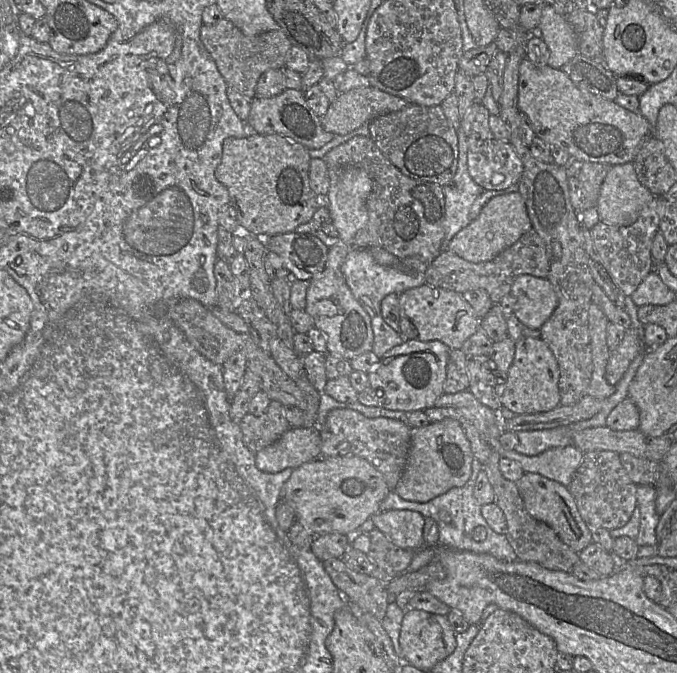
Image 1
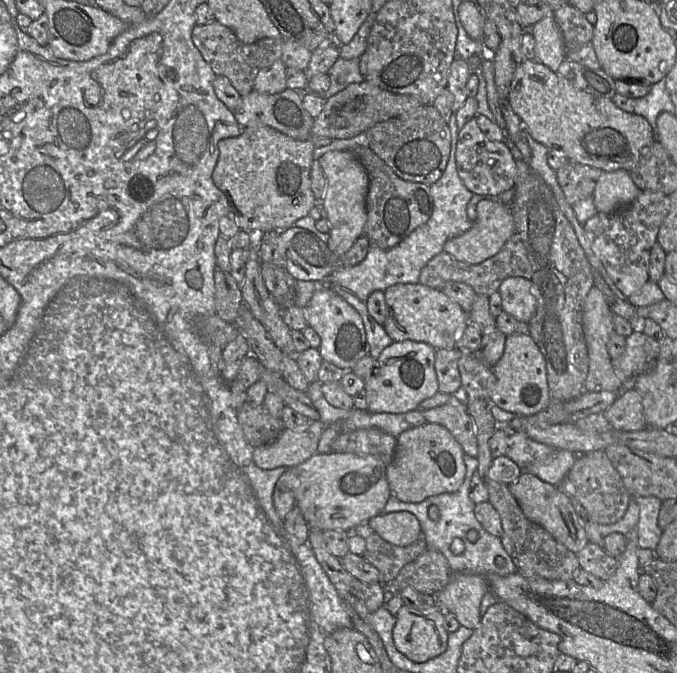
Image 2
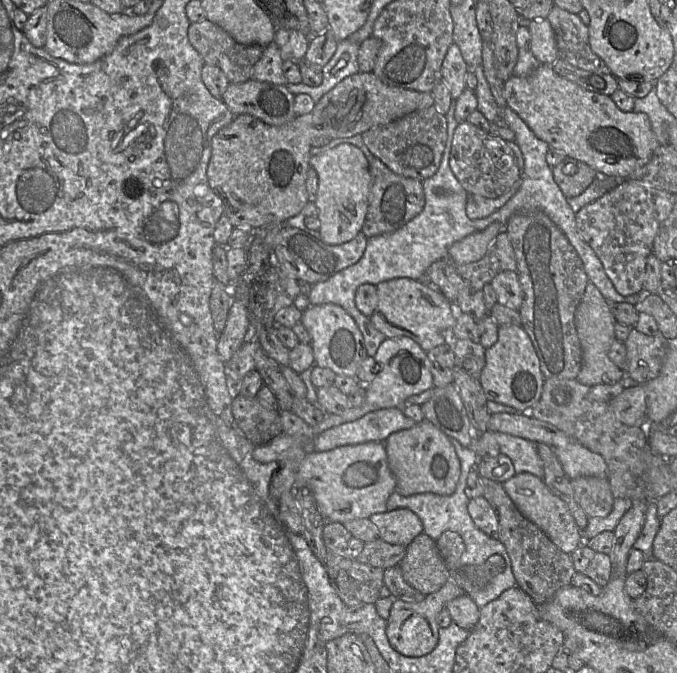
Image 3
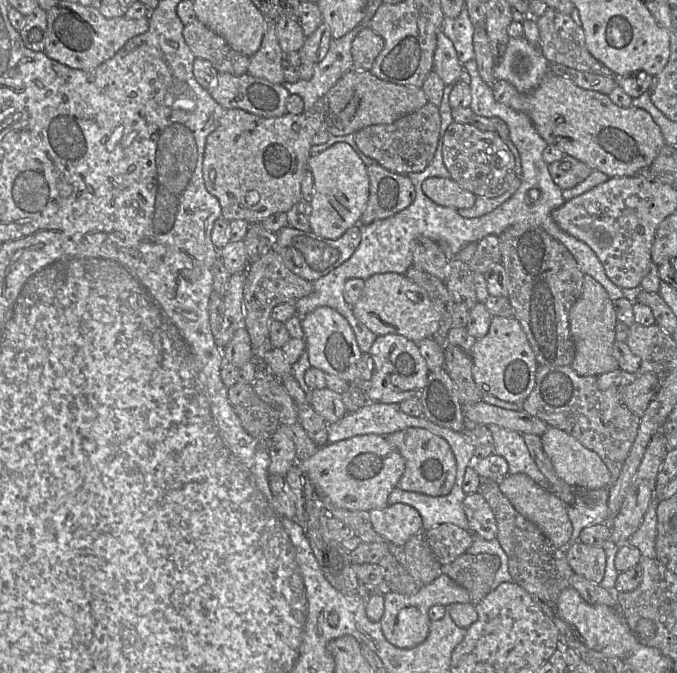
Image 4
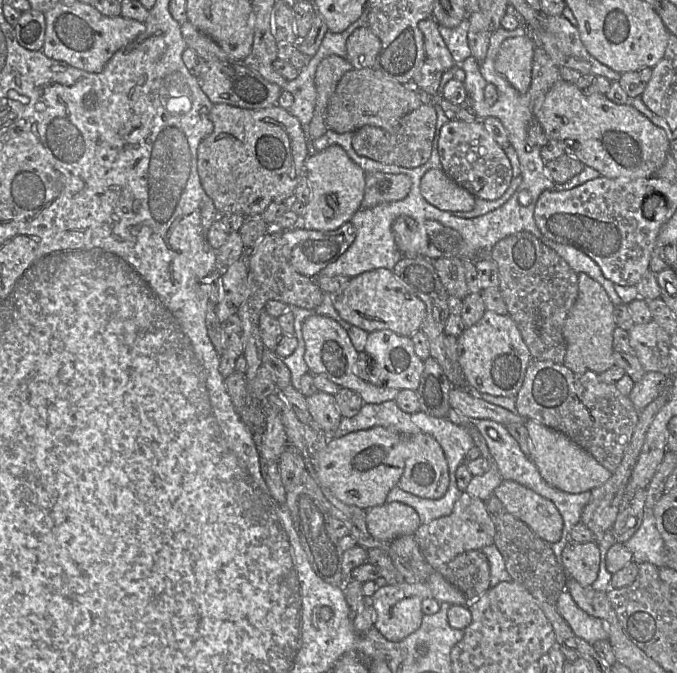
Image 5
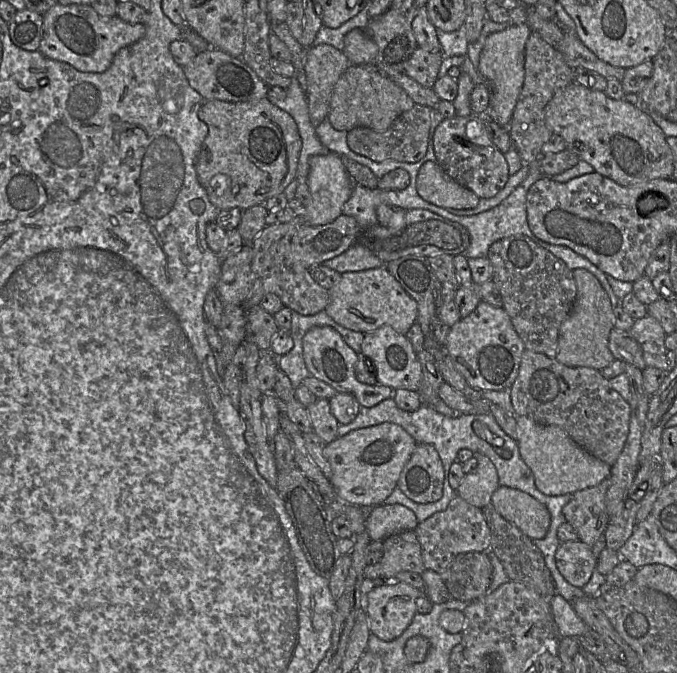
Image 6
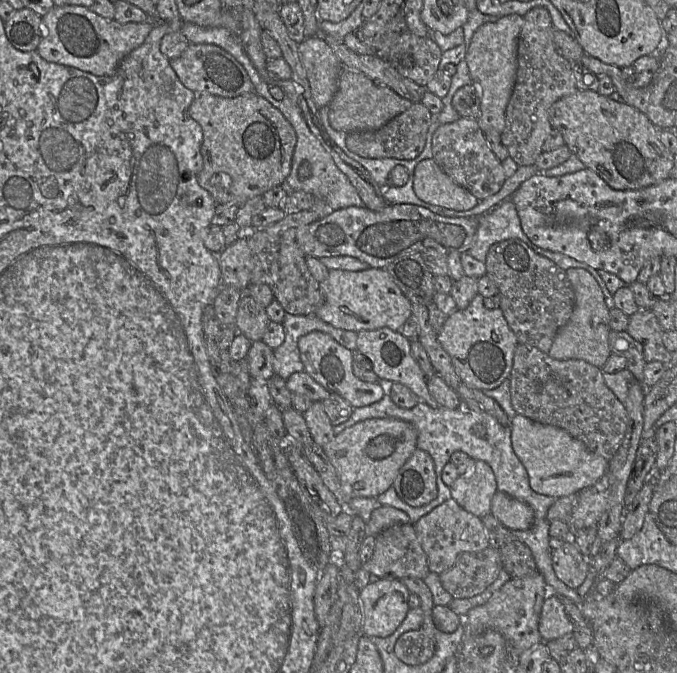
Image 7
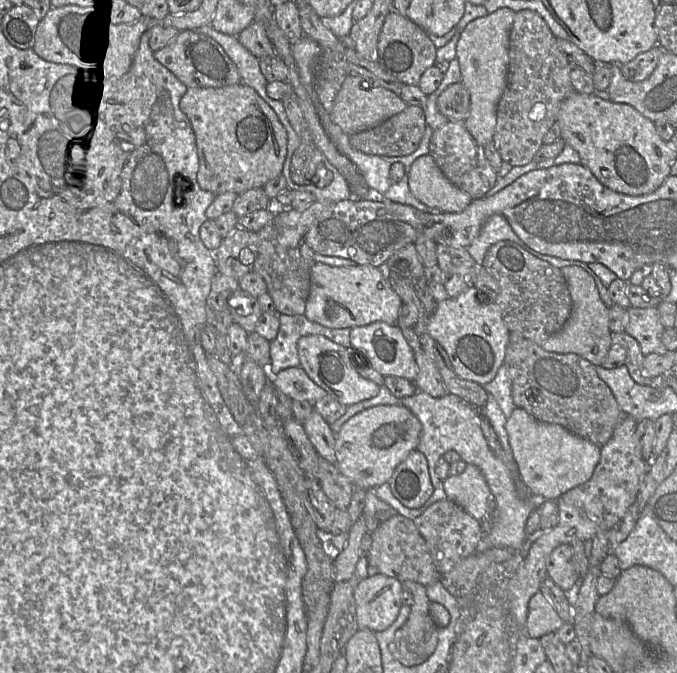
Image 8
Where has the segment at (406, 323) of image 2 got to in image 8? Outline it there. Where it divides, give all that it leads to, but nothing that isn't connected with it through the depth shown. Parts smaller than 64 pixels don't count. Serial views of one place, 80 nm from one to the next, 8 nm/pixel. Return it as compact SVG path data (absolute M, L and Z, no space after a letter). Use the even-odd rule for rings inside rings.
M316 262L310 267L311 286L306 302L304 316L311 322L332 329L352 329L374 322L395 325L403 302L393 290L385 269L371 265L333 267Z

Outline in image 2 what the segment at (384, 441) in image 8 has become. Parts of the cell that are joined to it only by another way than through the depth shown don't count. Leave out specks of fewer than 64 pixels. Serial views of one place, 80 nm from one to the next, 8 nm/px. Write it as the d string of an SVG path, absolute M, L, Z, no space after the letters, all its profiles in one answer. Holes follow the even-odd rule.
M316 453L294 468L294 497L309 529L343 530L353 532L362 523L369 523L373 517L383 513L383 509L392 495L386 478L387 466L374 456L359 456L353 453Z

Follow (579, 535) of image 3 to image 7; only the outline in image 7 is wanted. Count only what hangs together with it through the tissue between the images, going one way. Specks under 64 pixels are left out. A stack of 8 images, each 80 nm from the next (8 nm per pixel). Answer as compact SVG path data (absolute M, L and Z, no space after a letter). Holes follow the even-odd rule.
M498 490L492 498L490 513L510 530L528 530L534 524L530 505Z

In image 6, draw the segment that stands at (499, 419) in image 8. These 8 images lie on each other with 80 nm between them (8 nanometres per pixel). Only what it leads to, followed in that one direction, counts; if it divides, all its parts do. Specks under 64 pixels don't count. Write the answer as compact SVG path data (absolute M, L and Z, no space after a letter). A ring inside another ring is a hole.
M388 398L373 407L362 407L357 416L350 423L340 424L337 428L337 436L341 437L350 431L375 426L390 422L401 426L418 443L432 445L438 452L444 466L447 478L450 466L455 462L461 449L469 449L474 453L487 456L494 464L500 486L506 486L521 490L544 504L551 515L551 525L546 536L542 539L532 539L543 554L547 568L549 569L555 584L556 593L570 603L586 596L581 588L571 585L560 574L556 566L555 554L560 545L557 537L559 526L564 523L563 508L571 499L572 494L549 496L540 492L535 486L534 476L530 468L520 456L516 440L506 434L491 413L482 414L458 414L456 417L447 417L436 411L431 405L422 404L416 411L404 411L397 407L393 398Z

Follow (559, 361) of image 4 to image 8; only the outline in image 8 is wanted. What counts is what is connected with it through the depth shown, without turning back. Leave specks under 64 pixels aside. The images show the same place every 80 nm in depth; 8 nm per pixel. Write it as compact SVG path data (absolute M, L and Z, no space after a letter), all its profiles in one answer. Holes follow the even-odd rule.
M512 241L492 245L485 254L483 266L499 286L495 303L509 331L519 332L541 346L569 318L572 301L561 269L533 256Z

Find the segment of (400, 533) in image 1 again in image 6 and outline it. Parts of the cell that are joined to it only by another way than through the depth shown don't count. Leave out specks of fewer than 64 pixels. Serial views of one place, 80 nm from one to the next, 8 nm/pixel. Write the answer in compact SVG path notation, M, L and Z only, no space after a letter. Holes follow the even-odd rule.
M400 504L376 505L366 520L366 533L371 541L383 541L403 531L415 530L415 514Z

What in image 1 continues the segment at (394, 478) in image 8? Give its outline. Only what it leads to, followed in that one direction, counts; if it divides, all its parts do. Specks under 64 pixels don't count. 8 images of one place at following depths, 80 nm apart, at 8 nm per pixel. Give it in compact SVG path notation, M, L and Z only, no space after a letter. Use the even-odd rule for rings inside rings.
M444 419L411 428L406 464L394 492L404 500L426 503L452 488L465 485L472 473L473 459L470 443L459 421Z

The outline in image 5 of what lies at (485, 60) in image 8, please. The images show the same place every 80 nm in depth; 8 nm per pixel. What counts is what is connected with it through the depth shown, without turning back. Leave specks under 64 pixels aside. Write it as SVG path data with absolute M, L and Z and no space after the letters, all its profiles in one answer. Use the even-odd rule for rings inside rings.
M529 33L504 40L495 58L494 68L518 92L528 92L535 44Z

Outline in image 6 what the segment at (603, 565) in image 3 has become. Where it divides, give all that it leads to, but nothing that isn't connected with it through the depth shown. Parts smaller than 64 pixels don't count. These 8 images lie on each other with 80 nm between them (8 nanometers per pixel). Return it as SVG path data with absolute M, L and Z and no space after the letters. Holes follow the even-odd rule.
M580 540L560 543L555 559L557 569L563 578L581 589L590 580L598 562L593 554L592 546Z

